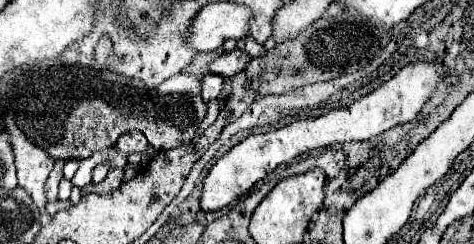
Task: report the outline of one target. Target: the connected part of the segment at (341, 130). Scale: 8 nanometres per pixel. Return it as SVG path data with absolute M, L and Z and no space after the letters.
M412 62L404 66L396 76L392 76L388 82L380 84L370 94L360 96L346 108L330 110L318 118L296 120L278 130L270 130L266 134L250 134L240 144L236 144L232 150L228 150L222 158L216 160L216 164L212 166L212 170L208 172L204 180L200 208L214 212L214 210L220 210L236 202L258 180L266 178L276 166L294 160L306 150L332 146L336 142L340 144L340 142L352 142L352 140L368 140L372 136L386 132L392 126L414 120L416 114L426 104L426 100L434 94L436 84L444 80L444 76L446 72L442 72L440 62Z

